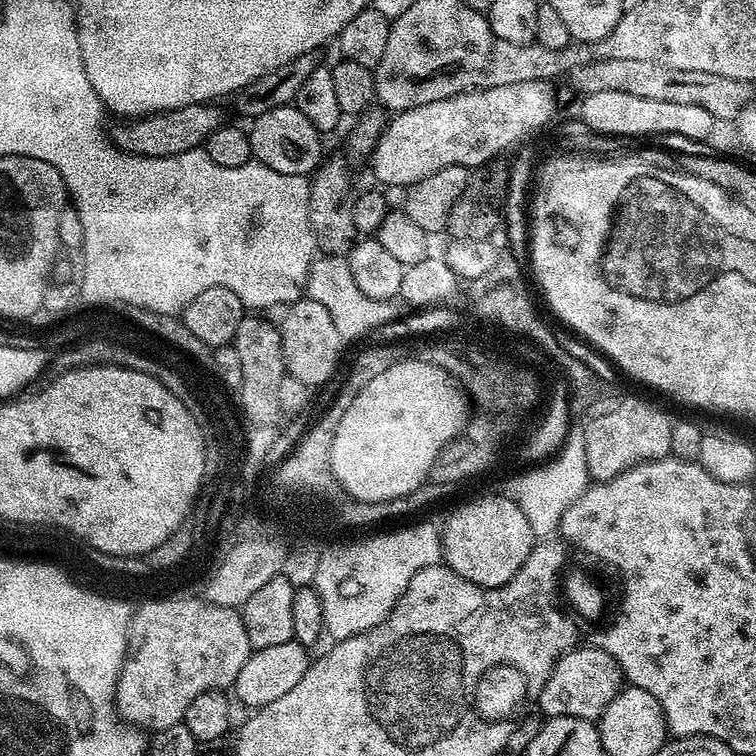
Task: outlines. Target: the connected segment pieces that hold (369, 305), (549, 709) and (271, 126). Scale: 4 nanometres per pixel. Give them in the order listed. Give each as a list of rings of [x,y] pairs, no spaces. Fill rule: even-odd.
[[[320,256],[313,259],[307,274],[305,297],[326,307],[335,321],[334,326],[337,327],[341,339],[345,341],[358,338],[368,331],[377,331],[379,326],[398,316],[398,311],[394,308],[396,306],[391,301],[369,299],[359,290],[345,257]]]
[[[577,646],[571,652],[565,652],[554,666],[546,686],[542,686],[538,703],[539,711],[545,717],[577,716],[583,720],[599,721],[600,715],[614,702],[625,683],[624,673],[620,671],[618,662],[606,654],[606,650],[595,646],[583,648]]]
[[[292,104],[274,110],[266,110],[266,114],[255,117],[251,121],[252,128],[247,129],[252,147],[253,157],[259,163],[270,166],[277,174],[311,177],[322,163],[320,157],[320,140],[322,133],[306,119],[306,114]]]

